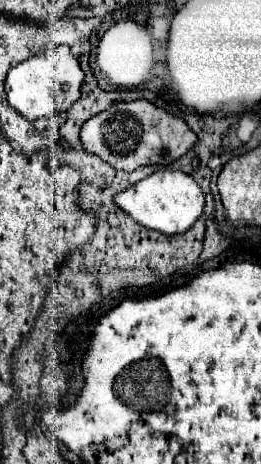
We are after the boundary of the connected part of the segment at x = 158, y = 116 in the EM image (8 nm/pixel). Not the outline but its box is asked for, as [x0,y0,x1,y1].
[80,100,196,172]

